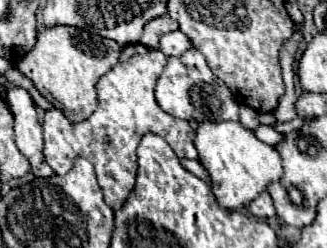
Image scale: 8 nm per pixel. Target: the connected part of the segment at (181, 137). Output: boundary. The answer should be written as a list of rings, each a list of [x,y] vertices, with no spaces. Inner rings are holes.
[[[142,44],[124,46],[118,64],[114,64],[98,82],[100,102],[90,118],[74,124],[64,118],[56,108],[44,114],[44,156],[50,168],[56,174],[66,174],[72,168],[74,158],[82,156],[90,160],[104,192],[104,200],[114,210],[126,204],[124,182],[134,182],[136,178],[136,146],[140,144],[146,132],[162,136],[172,146],[178,158],[198,158],[198,152],[192,144],[196,132],[190,128],[188,120],[180,120],[172,114],[166,114],[154,98],[156,80],[162,74],[166,60],[168,58],[160,50],[146,48]]]

